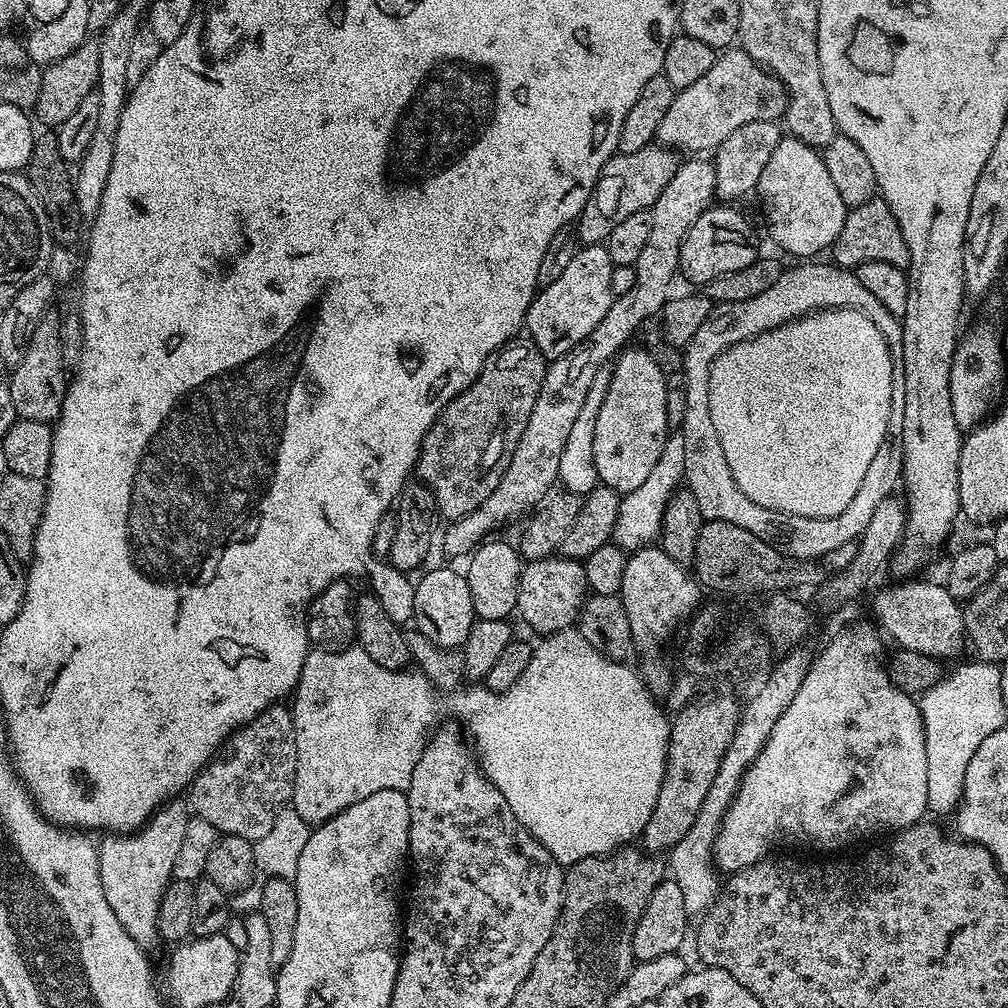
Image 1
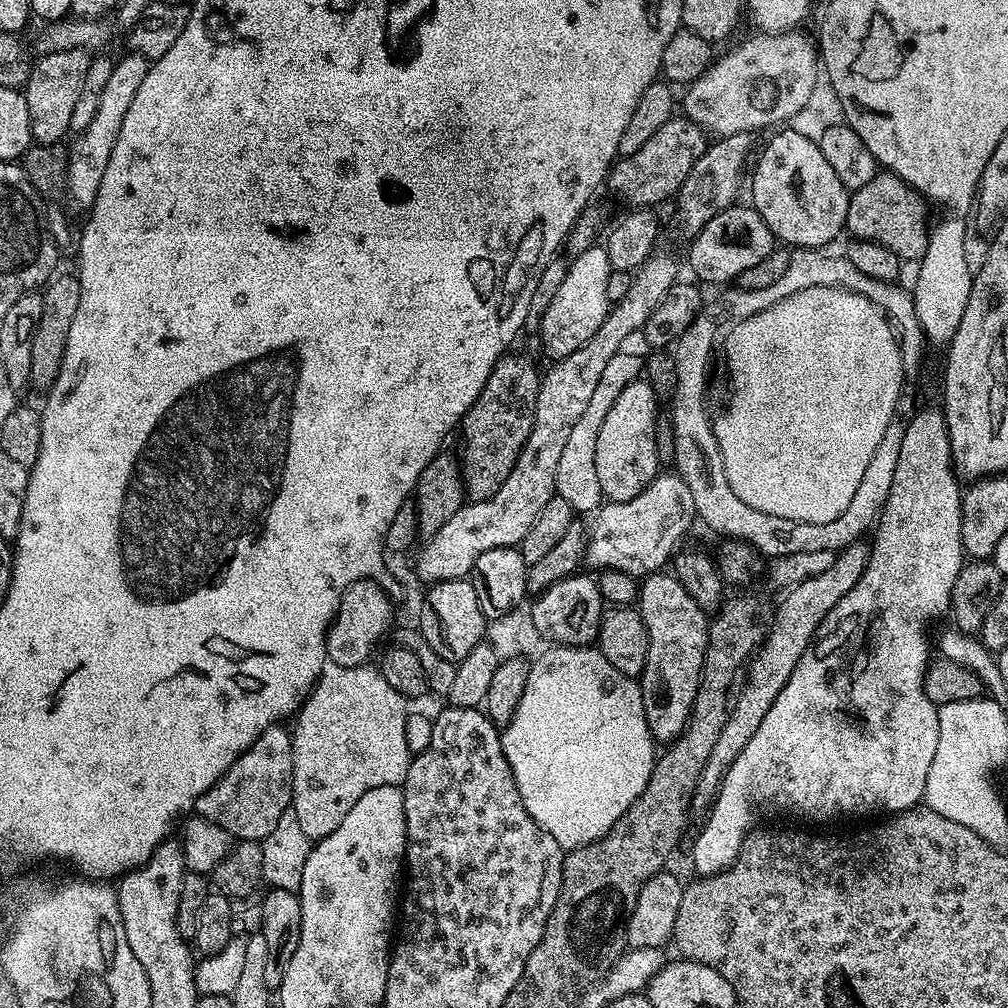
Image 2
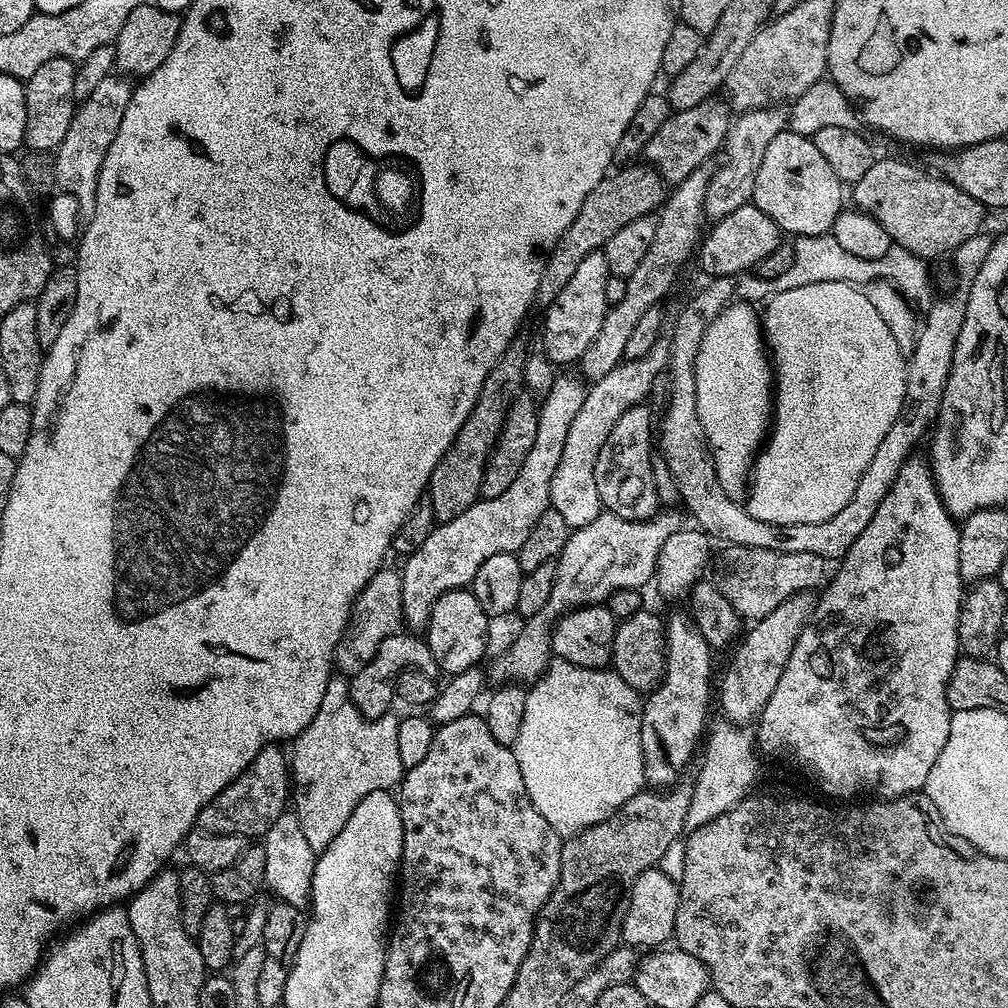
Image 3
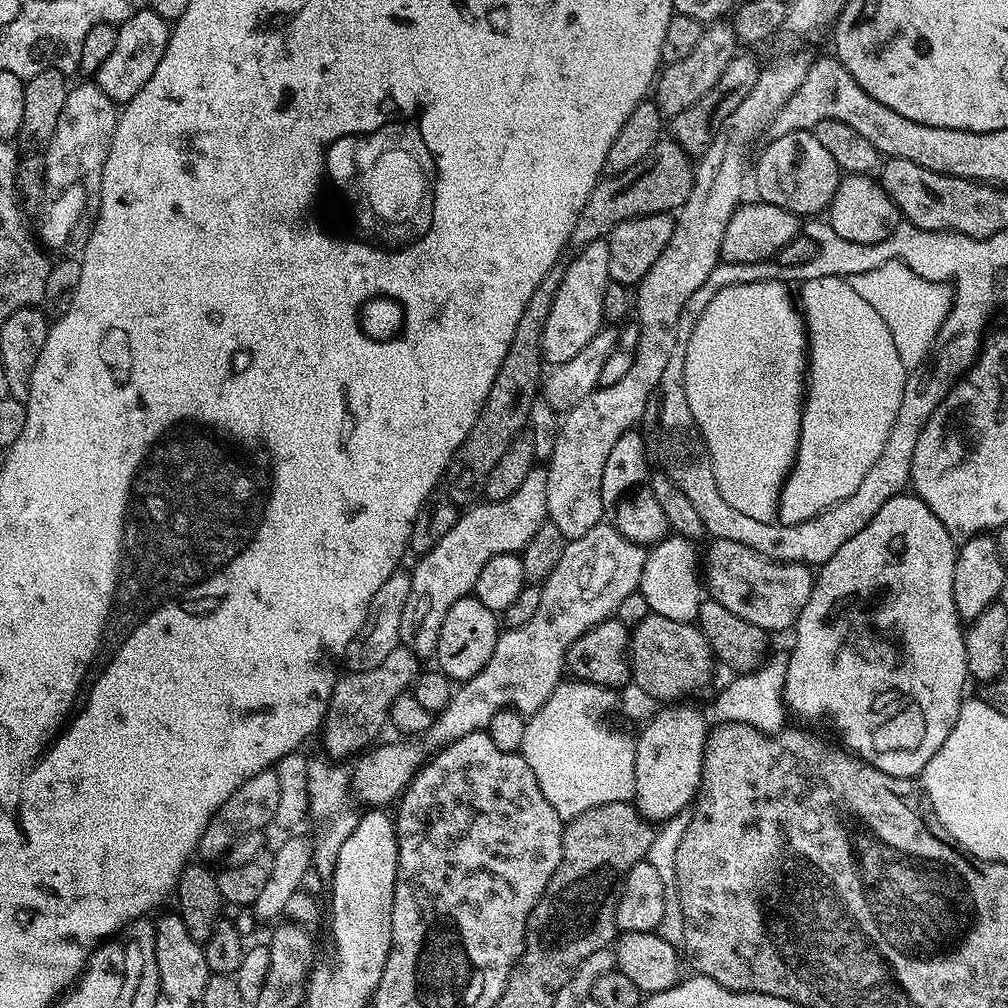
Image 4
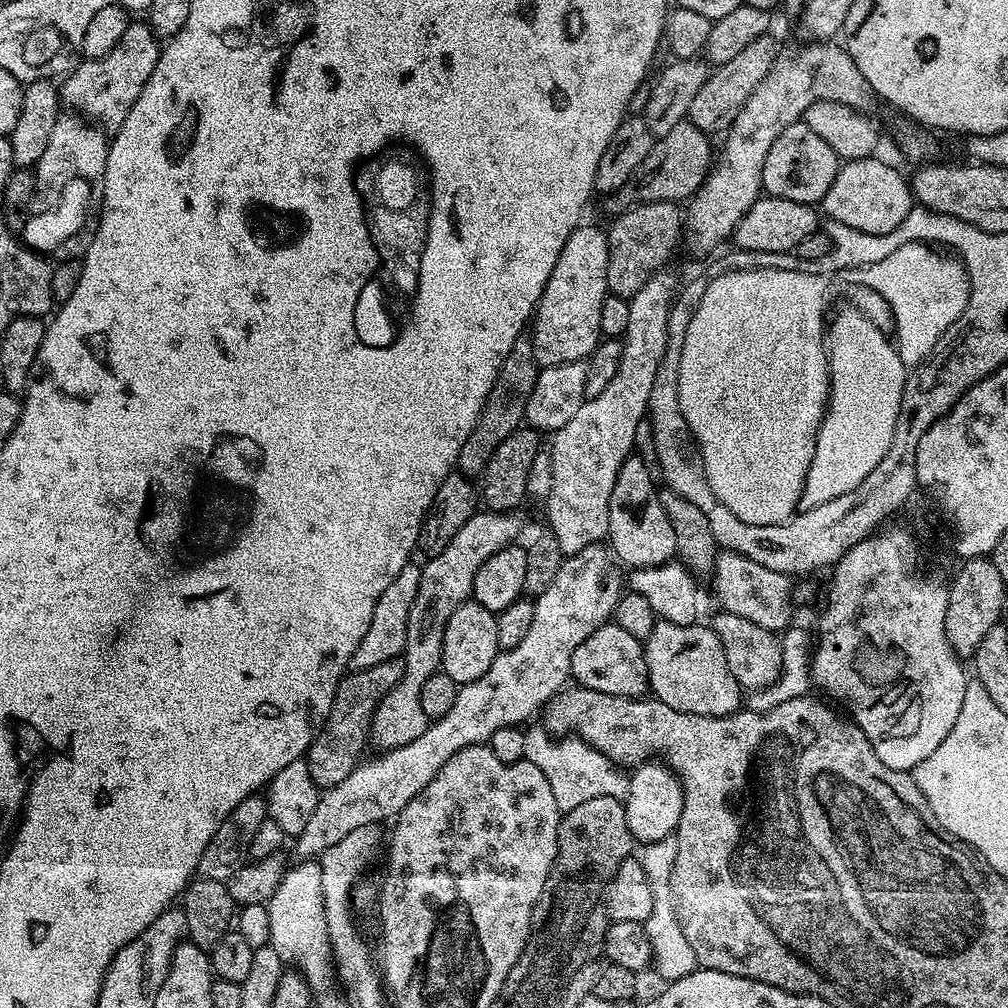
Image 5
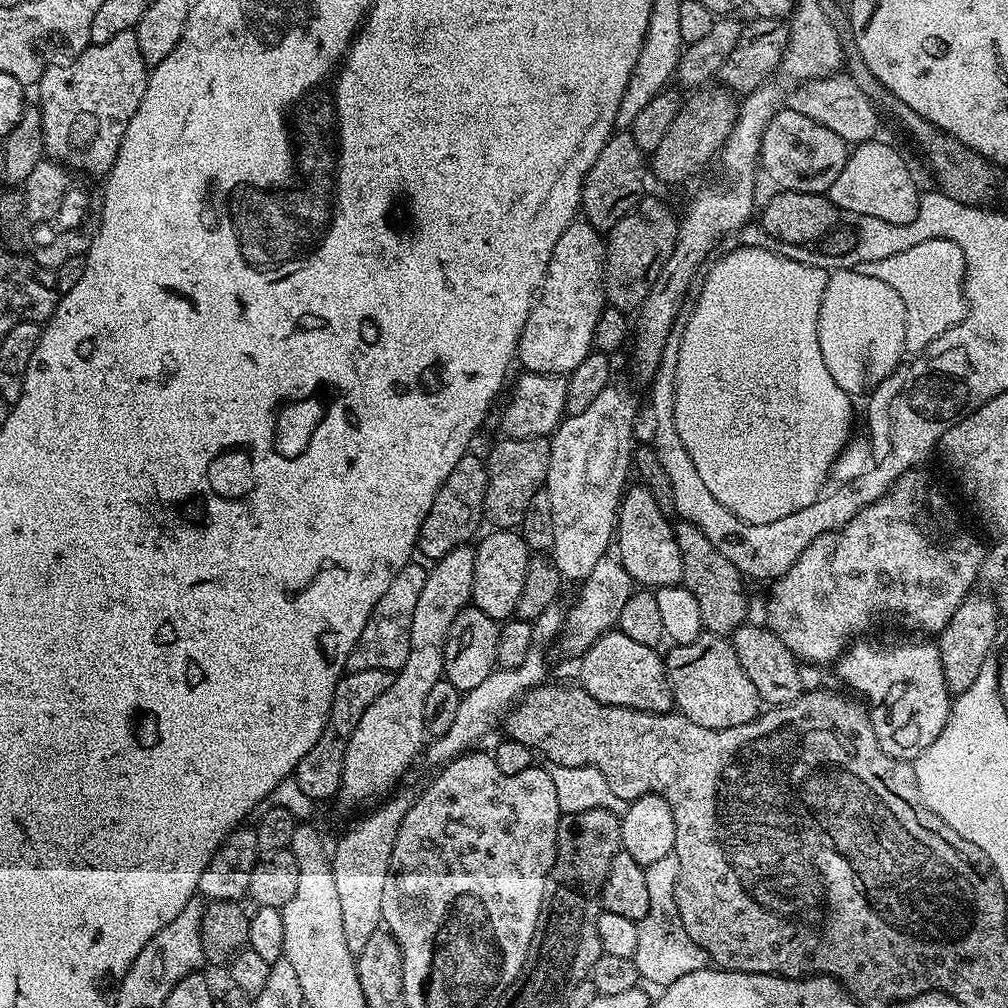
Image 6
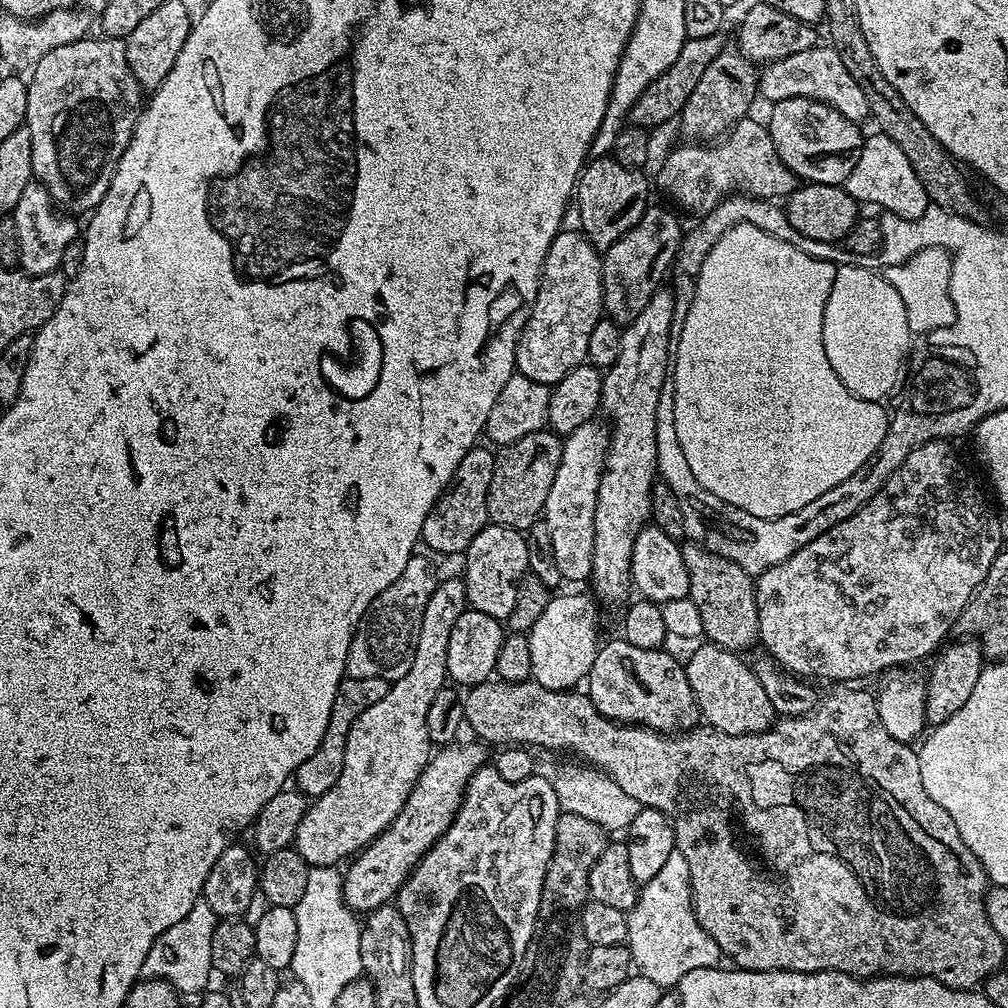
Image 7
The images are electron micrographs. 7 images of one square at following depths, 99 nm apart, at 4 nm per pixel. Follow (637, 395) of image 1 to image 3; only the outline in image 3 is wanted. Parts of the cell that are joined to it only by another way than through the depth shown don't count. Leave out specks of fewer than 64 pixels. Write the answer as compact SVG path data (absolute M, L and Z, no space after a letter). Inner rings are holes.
M647 403L626 410L622 418L618 418L614 430L610 430L610 438L606 438L598 453L598 462L594 462L594 482L598 486L600 503L620 518L648 520L661 507L650 470L650 452L654 448L652 415L653 409Z

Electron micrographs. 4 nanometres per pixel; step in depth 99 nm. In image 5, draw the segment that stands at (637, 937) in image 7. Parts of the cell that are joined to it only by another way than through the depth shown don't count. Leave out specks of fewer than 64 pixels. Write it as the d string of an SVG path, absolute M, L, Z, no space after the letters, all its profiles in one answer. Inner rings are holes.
M675 835L659 839L658 842L650 843L643 847L643 854L639 855L640 865L650 881L651 890L654 891L654 908L651 910L650 918L645 920L644 929L650 938L652 946L653 969L664 979L671 982L686 974L694 972L697 968L696 955L687 942L681 926L677 922L676 908L672 902L672 891L669 890L669 878L673 872L674 858L677 857L677 840Z

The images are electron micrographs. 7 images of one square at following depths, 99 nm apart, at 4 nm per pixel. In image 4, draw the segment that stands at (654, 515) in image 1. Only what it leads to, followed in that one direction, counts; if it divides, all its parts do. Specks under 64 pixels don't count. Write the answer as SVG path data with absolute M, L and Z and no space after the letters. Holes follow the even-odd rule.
M608 522L598 523L578 539L567 541L562 556L558 558L558 565L554 566L554 570L541 583L542 597L538 602L537 613L525 626L507 629L501 633L495 644L494 654L490 654L490 662L486 662L486 666L482 666L482 670L478 670L474 678L463 681L453 691L448 705L435 713L432 725L422 736L425 746L432 748L431 750L439 750L466 734L485 731L490 718L494 718L494 714L498 714L498 710L503 708L515 708L521 714L531 714L539 710L546 698L554 694L561 680L565 679L569 646L586 630L611 619L619 603L639 589L647 553L643 545L630 542Z

